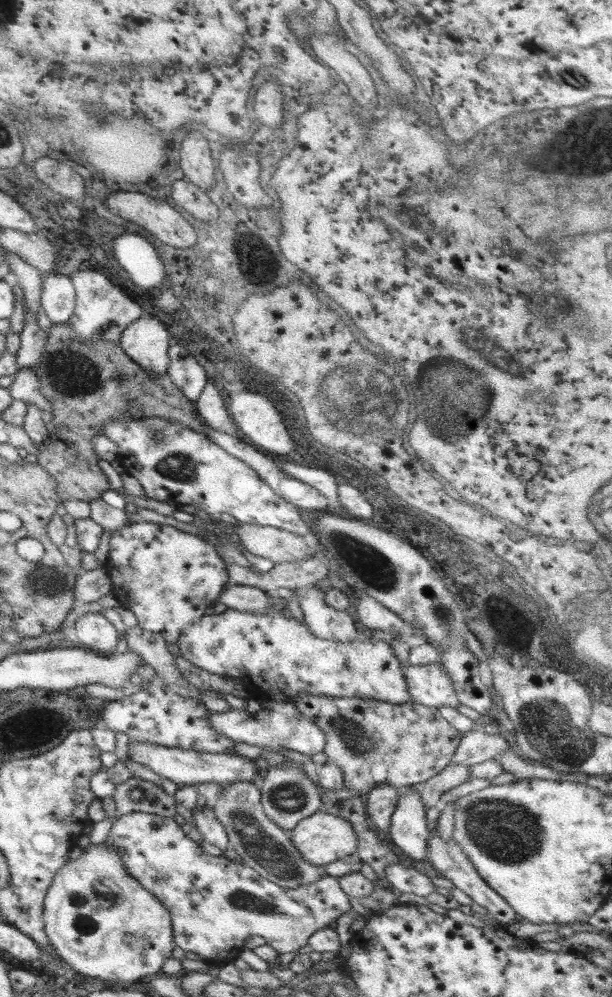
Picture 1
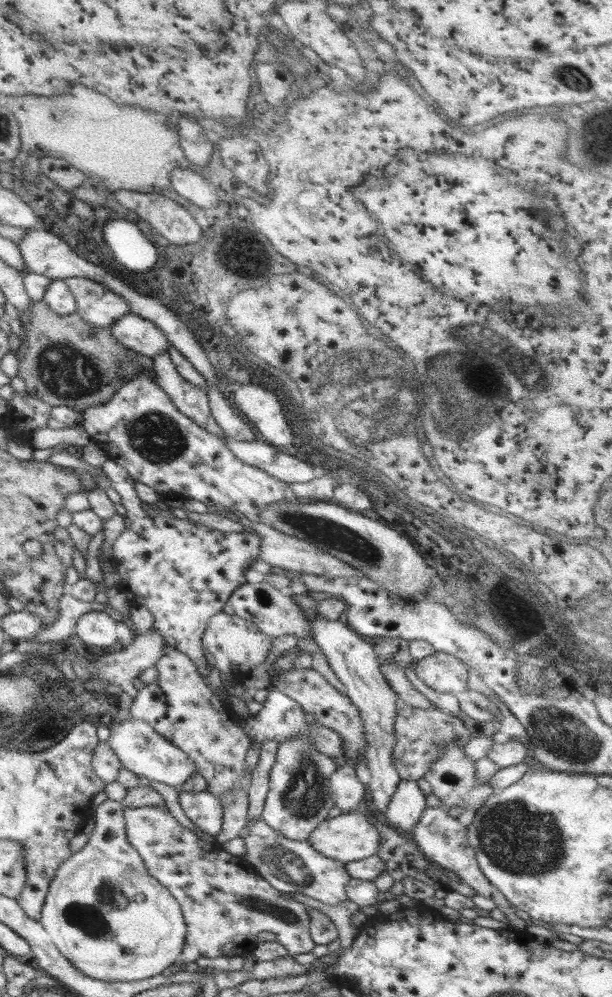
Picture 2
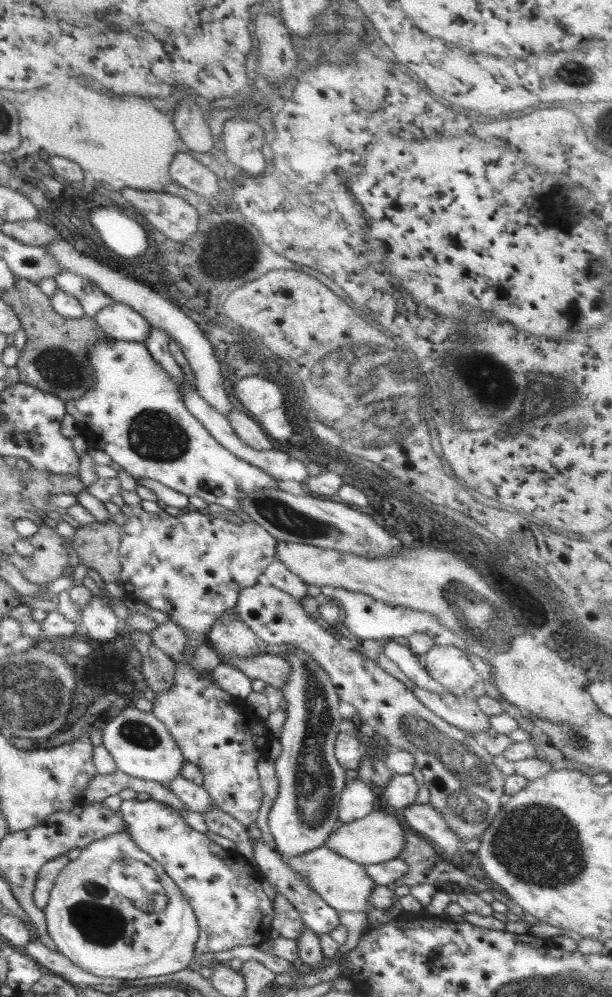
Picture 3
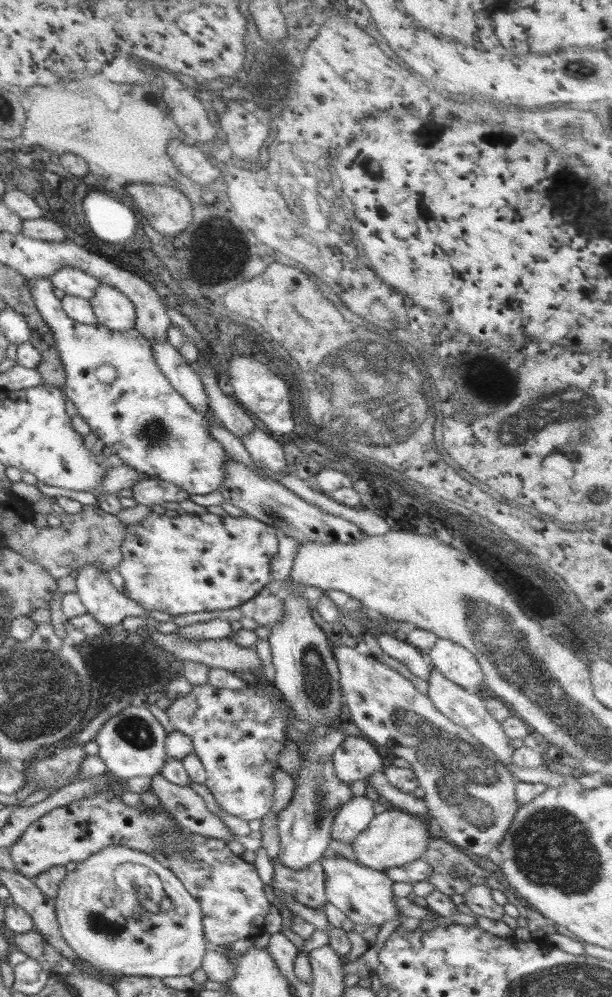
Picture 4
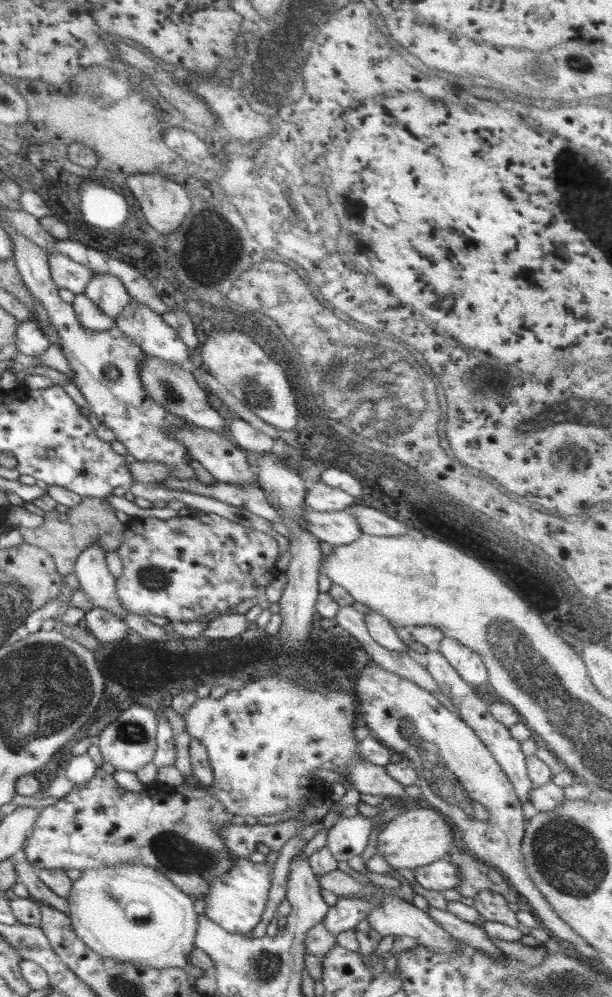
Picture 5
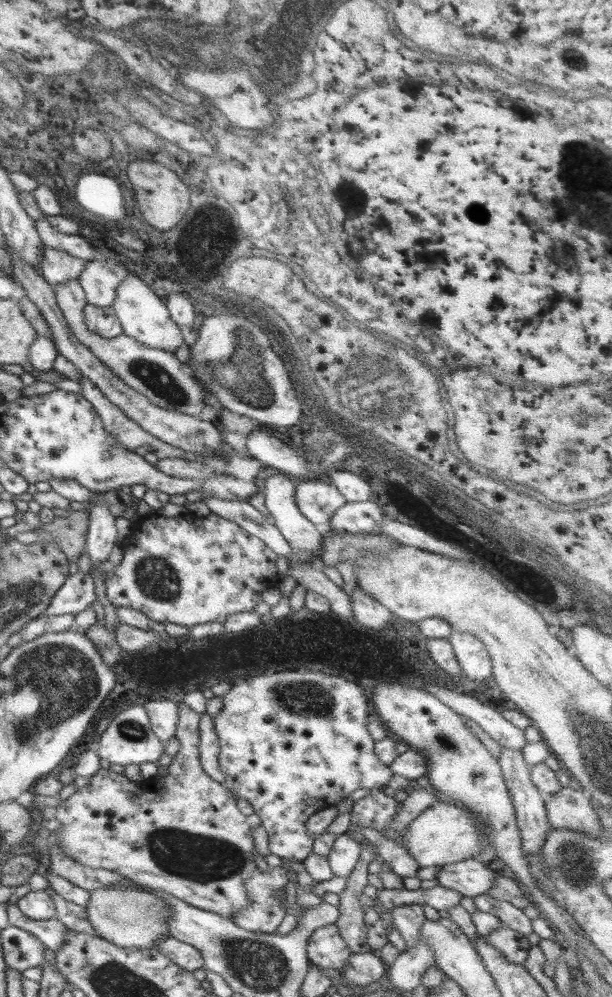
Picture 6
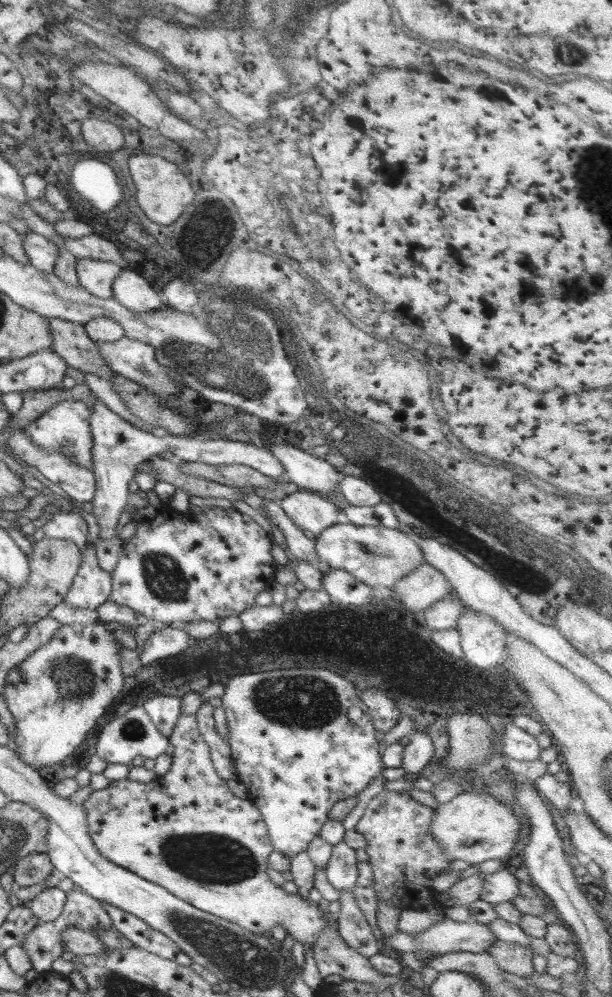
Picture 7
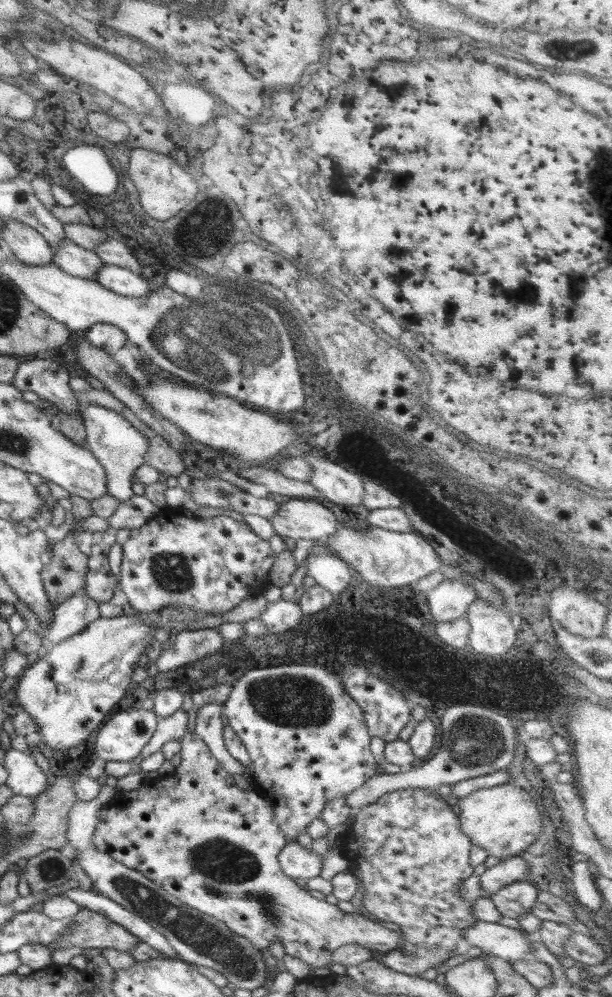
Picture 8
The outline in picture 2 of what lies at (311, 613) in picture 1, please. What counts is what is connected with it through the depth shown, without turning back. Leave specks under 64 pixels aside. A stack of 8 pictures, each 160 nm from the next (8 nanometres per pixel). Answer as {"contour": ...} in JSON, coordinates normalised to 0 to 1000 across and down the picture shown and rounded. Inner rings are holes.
{"contour":[[[520,617],[516,623],[505,623],[505,625],[511,632],[510,640],[516,642],[516,646],[533,658],[539,672],[544,672],[556,684],[565,688],[565,698],[575,703],[575,706],[587,710],[590,723],[600,737],[596,740],[600,742],[598,769],[606,776],[605,784],[600,787],[608,792],[608,804],[614,807],[614,812],[627,816],[655,783],[645,768],[639,765],[645,747],[642,732],[645,732],[644,723],[649,717],[649,696],[621,675],[621,662],[608,648],[592,642],[582,633],[552,622],[536,622],[526,617]]]}

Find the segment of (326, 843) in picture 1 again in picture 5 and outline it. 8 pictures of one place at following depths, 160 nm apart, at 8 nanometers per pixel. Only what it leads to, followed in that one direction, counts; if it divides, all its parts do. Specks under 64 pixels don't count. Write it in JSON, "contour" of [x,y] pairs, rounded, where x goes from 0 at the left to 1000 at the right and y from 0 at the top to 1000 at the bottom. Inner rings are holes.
{"contour":[[[678,808],[629,825],[616,839],[616,856],[627,859],[632,867],[644,872],[696,869],[730,859],[742,849],[739,828],[725,818],[719,818],[703,808]]]}

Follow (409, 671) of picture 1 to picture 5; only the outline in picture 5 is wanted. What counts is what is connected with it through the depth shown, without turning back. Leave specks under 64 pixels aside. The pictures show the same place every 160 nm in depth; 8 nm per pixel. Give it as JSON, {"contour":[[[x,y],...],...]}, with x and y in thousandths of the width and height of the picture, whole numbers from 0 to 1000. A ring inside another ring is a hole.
{"contour":[[[722,639],[716,654],[745,674],[766,686],[797,686],[799,676],[784,658],[735,639]]]}

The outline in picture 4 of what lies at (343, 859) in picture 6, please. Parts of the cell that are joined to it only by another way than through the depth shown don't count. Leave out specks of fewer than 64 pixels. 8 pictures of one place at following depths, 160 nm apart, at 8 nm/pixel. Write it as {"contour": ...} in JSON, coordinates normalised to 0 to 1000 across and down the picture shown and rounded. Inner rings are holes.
{"contour":[[[596,797],[577,798],[560,806],[541,828],[541,841],[575,847],[577,843],[605,826],[614,816],[614,809]]]}

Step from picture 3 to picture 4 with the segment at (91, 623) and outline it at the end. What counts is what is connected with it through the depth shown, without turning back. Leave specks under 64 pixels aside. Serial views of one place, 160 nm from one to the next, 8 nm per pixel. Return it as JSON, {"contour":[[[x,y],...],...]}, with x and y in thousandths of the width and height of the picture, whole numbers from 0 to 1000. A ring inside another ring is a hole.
{"contour":[[[137,568],[124,572],[124,592],[129,601],[172,630],[196,627],[206,618],[242,620],[242,615],[222,603],[194,594],[157,568]]]}

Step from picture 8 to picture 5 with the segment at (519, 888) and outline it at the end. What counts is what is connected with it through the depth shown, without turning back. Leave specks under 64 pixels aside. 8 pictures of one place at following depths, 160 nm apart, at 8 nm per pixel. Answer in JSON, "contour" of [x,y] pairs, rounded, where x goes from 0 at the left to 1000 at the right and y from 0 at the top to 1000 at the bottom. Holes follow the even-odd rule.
{"contour":[[[729,860],[704,865],[696,869],[685,869],[678,872],[676,878],[683,887],[699,893],[721,894],[743,891],[753,884],[748,870]]]}

